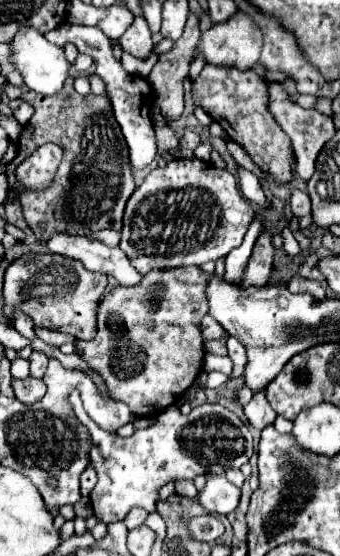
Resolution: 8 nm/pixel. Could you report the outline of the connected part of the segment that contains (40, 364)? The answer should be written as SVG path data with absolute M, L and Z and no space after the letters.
M33 352L29 356L29 362L31 362L31 376L33 378L43 378L45 370L47 370L47 356L43 352Z

